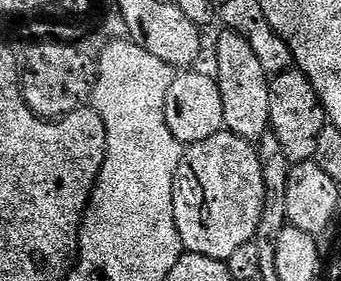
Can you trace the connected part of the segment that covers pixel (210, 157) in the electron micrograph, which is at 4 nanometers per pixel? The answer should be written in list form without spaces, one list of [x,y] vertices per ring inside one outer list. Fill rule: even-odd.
[[[229,131],[218,132],[206,139],[204,147],[190,149],[194,167],[200,175],[200,185],[204,185],[204,197],[208,197],[208,201],[204,201],[204,217],[208,217],[208,221],[200,221],[200,225],[184,225],[184,229],[200,229],[200,233],[204,233],[204,237],[188,241],[187,245],[192,245],[189,253],[200,249],[198,255],[227,262],[243,244],[256,237],[264,211],[261,206],[262,174],[266,170],[256,149],[253,142]],[[208,233],[212,233],[212,237],[208,237]]]

